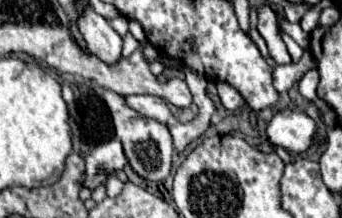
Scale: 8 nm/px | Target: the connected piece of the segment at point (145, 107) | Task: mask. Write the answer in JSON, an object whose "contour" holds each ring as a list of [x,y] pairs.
{"contour":[[[131,95],[131,97],[127,97],[127,105],[131,109],[135,109],[137,113],[141,113],[143,117],[155,119],[155,121],[159,121],[163,125],[171,125],[171,121],[173,121],[173,113],[171,113],[169,105],[159,97]]]}

